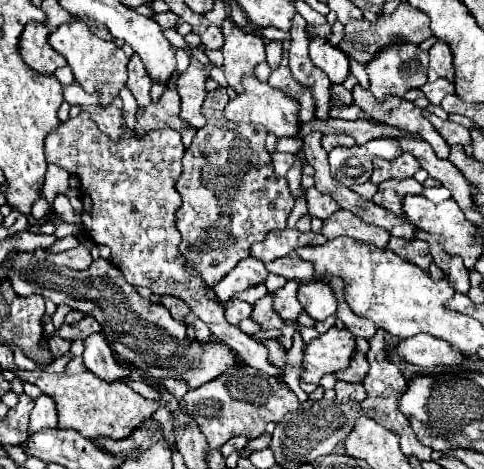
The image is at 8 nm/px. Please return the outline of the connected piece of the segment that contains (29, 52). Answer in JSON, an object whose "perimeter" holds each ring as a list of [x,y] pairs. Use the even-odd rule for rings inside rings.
{"perimeter":[[[28,22],[20,36],[22,60],[30,68],[44,74],[52,74],[56,68],[66,66],[64,56],[60,56],[60,52],[54,52],[54,48],[48,44],[48,34],[50,30],[42,22]]]}

